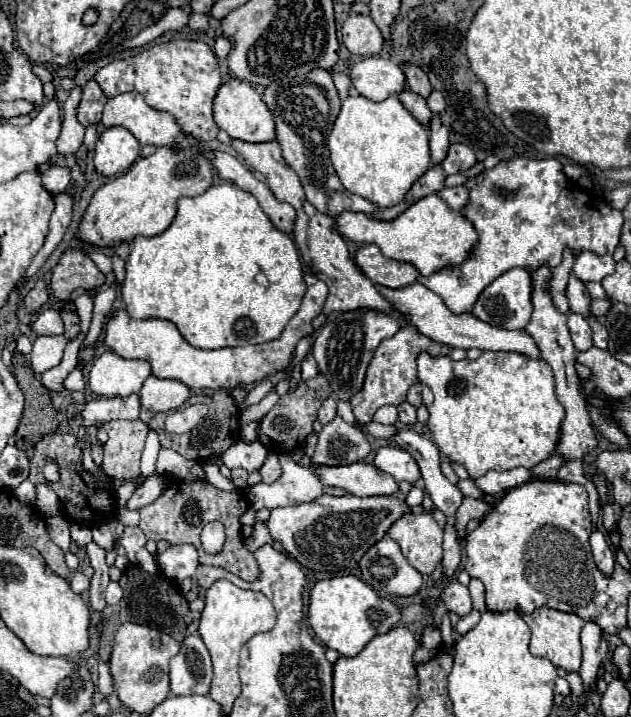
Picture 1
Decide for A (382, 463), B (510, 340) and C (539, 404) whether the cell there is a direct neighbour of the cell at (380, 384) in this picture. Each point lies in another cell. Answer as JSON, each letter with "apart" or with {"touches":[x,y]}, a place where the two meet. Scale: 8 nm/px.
{"A":"apart","B":{"touches":[427,336]},"C":{"touches":[430,354]}}

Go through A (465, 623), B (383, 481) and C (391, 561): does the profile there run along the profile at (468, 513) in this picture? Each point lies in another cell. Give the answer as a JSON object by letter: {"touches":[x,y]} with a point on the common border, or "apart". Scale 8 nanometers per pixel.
{"A":"apart","B":"apart","C":"apart"}

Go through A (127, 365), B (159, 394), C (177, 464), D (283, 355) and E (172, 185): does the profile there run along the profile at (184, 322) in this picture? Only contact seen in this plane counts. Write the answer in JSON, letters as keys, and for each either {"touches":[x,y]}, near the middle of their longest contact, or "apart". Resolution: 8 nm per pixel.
{"A":"apart","B":"apart","C":"apart","D":{"touches":[225,346]},"E":{"touches":[174,215]}}

